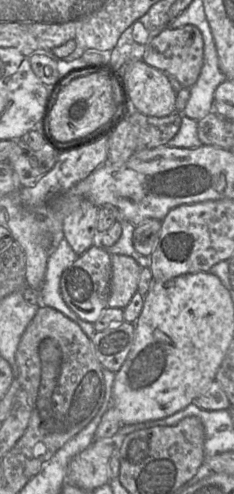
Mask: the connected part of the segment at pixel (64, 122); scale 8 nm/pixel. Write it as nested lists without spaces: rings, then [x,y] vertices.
[[[102,73],[77,78],[66,85],[54,101],[50,101],[48,114],[44,118],[44,131],[49,140],[70,143],[94,131],[108,121],[114,112],[112,82]]]

